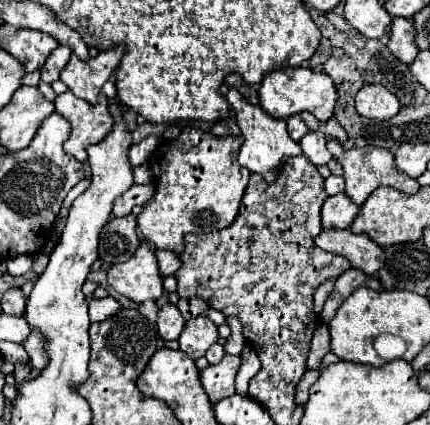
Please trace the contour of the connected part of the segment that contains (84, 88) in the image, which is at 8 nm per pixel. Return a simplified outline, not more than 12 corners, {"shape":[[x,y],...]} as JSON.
{"shape":[[125,45],[89,61],[73,53],[61,81],[95,105],[101,87],[119,67]]}

